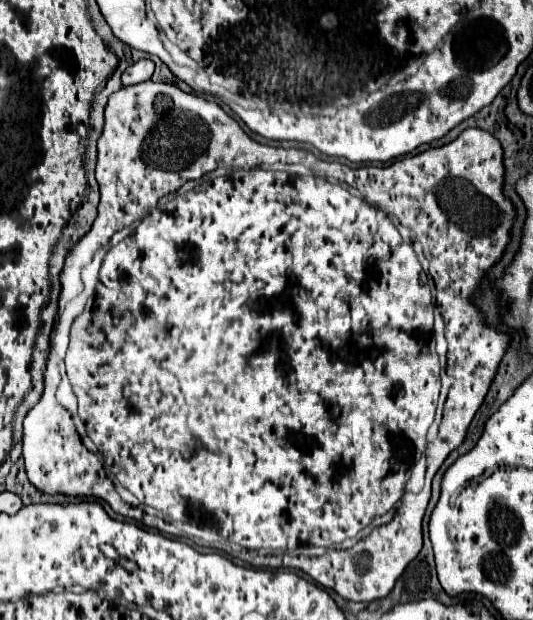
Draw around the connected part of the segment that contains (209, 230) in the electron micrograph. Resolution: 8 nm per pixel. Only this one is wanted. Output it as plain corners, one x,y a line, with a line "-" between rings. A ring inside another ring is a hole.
144,81
138,85
122,87
120,91
110,95
106,105
104,131
97,142
96,181
100,185
98,217
90,233
86,233
86,237
82,237
80,243
66,257
66,265
60,275
62,291
80,291
80,271
86,263
92,261
96,249
106,247
116,231
132,225
134,221
140,219
142,221
132,235
128,235
122,243
118,243
106,253
100,267
96,295
88,303
86,311
72,325
70,347
66,353
66,371
64,363
62,377
68,373
72,389
78,397
77,416
73,418
68,413
68,409
64,409
56,401
56,393
44,393
40,399
40,407
34,407
24,419
22,455
24,455
28,479
32,481
34,487
40,487
46,493
66,493
74,497
104,499
120,515
140,521
146,527
156,527
162,533
188,538
198,546
222,550
233,558
248,561
254,567
266,565
266,567
300,569
306,575
310,575
316,583
336,591
340,597
348,601
376,601
392,591
396,579
404,573
408,563
416,559
416,555
420,553
422,519
430,501
432,479
440,469
440,465
444,463
444,459
464,441
466,429
474,419
474,413
482,405
484,395
496,375
498,363
504,357
504,351
510,343
510,337
506,333
484,327
484,321
480,319
476,307
472,307
468,297
478,287
482,275
502,257
502,251
510,239
508,233
514,221
514,207
502,195
502,183
504,183
502,147
496,137
492,137
488,131
482,131
478,127
462,131
460,137
448,145
432,147
424,153
418,153
416,157
394,161
384,169
373,166
371,163
375,161
364,161
369,164
358,168
348,167
345,164
346,157
326,155
318,151
316,145
306,141
294,142
297,142
298,147
290,147
290,149
260,145
252,141
236,123
236,119
226,115
218,103
184,93
182,89
170,83
-
420,441
424,441
426,455
421,455
414,463
416,455
424,451
418,449
-
94,445
104,457
108,469
116,475
116,479
118,481
122,479
121,488
114,487
114,481
104,471
102,461
94,453
90,453
95,449
-
398,499
400,499
400,507
396,509
392,521
374,527
372,519
390,511
392,503
396,503
-
302,545
310,545
309,557
303,555
303,549
298,549

